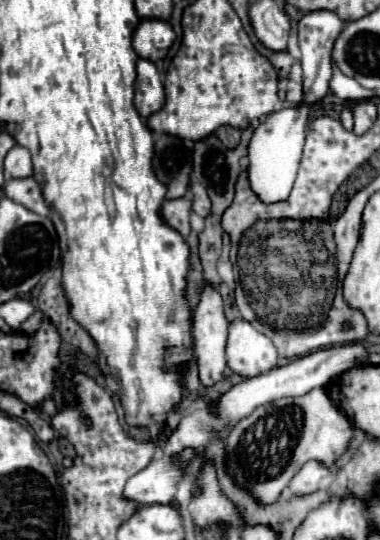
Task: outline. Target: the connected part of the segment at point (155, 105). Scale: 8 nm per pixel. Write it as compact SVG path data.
M139 60L136 64L134 106L141 118L151 116L163 106L165 94L157 68L149 60Z

